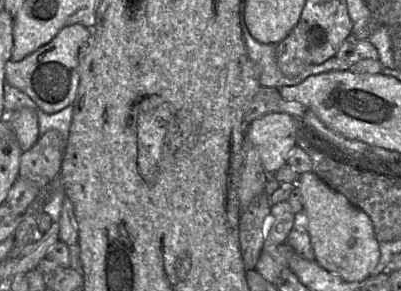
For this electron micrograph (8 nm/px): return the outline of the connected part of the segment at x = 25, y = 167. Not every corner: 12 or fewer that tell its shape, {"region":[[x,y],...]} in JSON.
{"region":[[49,130],[21,155],[18,178],[39,191],[58,177],[64,139]]}

